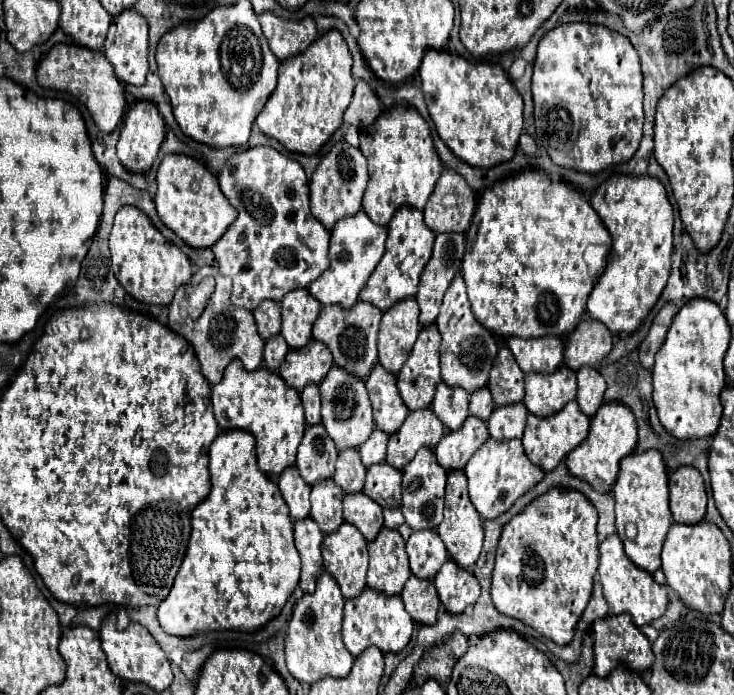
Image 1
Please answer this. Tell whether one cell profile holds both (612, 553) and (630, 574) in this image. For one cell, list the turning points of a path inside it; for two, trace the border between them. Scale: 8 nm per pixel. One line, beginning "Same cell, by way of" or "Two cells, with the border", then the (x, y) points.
Same cell, by way of (616, 567)

